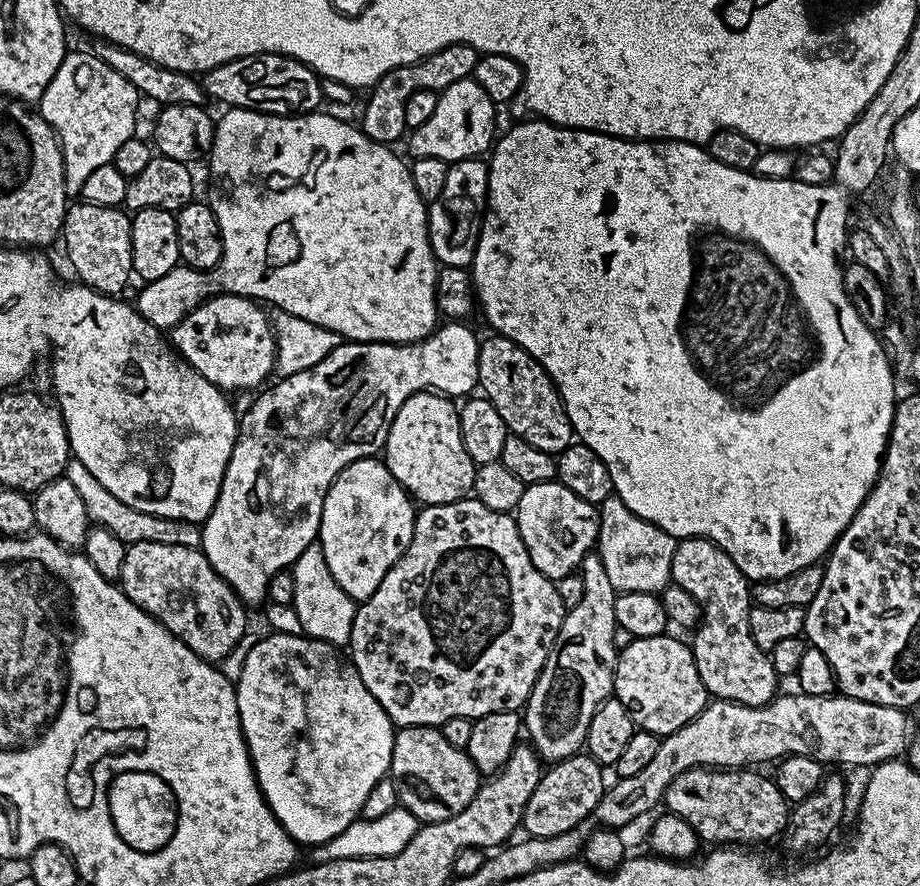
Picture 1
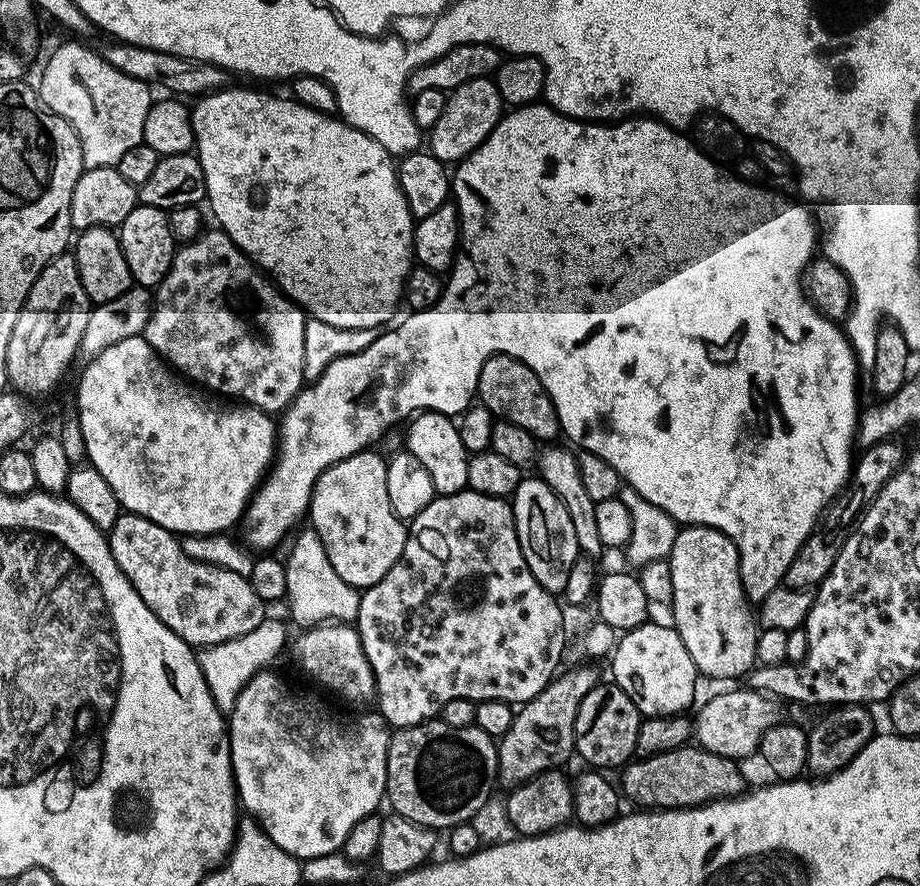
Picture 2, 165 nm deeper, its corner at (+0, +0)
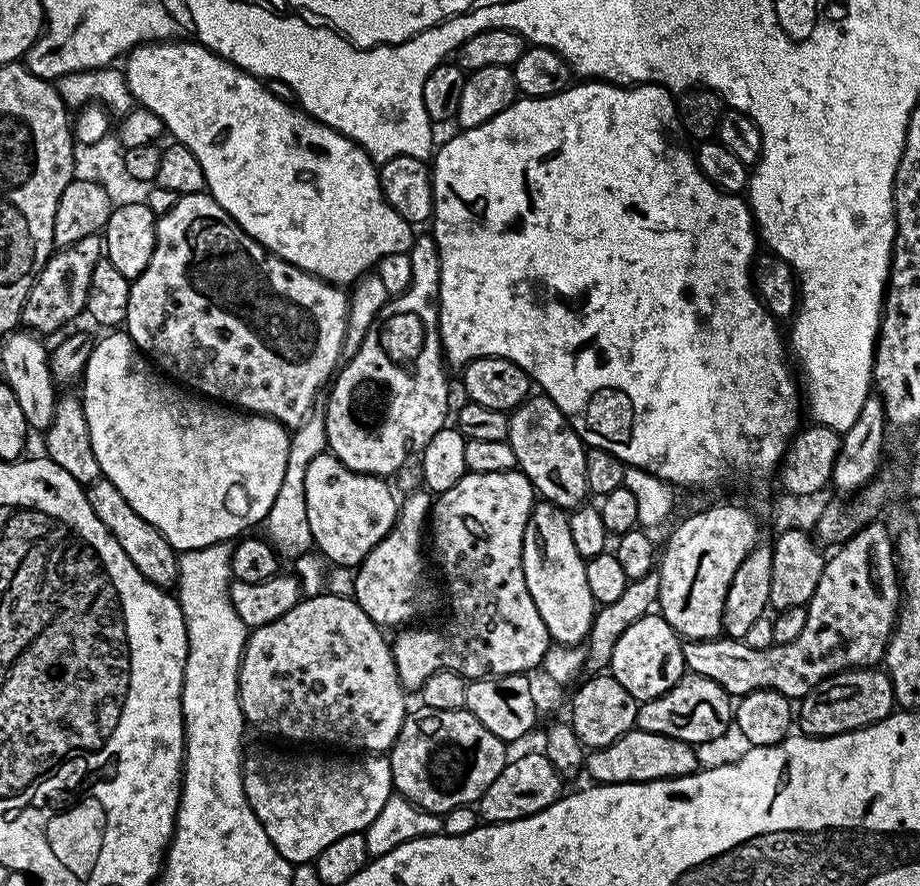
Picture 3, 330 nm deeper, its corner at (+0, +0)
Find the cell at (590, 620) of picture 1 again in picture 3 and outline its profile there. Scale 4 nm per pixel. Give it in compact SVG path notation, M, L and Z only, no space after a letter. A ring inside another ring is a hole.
M543 394L529 395L528 399L513 408L508 417L508 444L514 450L516 468L523 472L527 480L532 481L532 487L547 503L558 508L571 510L579 508L589 499L590 493L586 482L586 454L588 448L574 429L567 416L554 406L554 402Z

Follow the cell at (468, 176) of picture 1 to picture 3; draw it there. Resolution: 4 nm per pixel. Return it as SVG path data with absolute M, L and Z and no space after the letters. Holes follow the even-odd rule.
M424 234L424 236L417 235L413 239L408 257L410 258L410 266L414 266L414 278L410 282L410 286L402 294L388 299L382 306L377 316L373 318L372 325L365 336L365 340L358 346L356 353L349 355L343 361L342 367L335 373L334 379L327 389L327 392L329 391L328 394L326 392L325 434L328 439L327 451L331 455L339 458L350 470L361 472L367 476L392 478L392 475L412 455L413 459L417 454L424 451L424 448L430 442L430 438L434 438L434 434L438 434L438 430L445 427L447 420L444 419L447 416L449 419L450 416L450 408L448 412L448 376L444 373L444 368L446 369L446 357L444 354L444 346L440 342L440 255L438 254L438 246L436 245L435 238L431 234Z

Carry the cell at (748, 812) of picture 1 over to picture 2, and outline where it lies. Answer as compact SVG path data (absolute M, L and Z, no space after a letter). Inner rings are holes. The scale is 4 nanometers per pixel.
M685 746L666 750L662 754L633 759L624 765L619 773L618 788L625 797L633 800L633 805L644 810L663 810L665 808L699 808L711 800L727 800L739 796L745 791L744 772L737 761L726 758L722 754L708 752L699 746Z

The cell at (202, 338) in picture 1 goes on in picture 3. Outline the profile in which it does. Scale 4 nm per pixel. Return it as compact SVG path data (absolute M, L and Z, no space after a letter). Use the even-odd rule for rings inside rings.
M207 191L195 192L189 196L179 197L169 212L158 217L154 254L150 254L150 266L146 266L140 277L130 283L130 302L126 306L124 324L128 336L136 347L161 373L167 374L173 381L187 386L201 397L235 406L245 412L268 416L285 428L295 430L307 418L316 398L333 379L341 363L349 316L349 297L344 292L343 287L330 284L278 258L272 252L267 252L258 241L250 238L250 234L246 234L246 230L242 230L242 226L238 226L238 222L234 222L234 218L230 218L230 214L226 214L226 210L222 210L222 206L218 206L218 202L211 194Z

